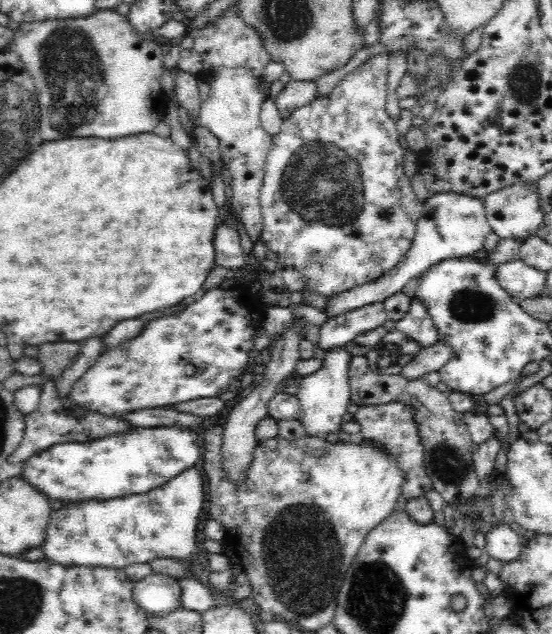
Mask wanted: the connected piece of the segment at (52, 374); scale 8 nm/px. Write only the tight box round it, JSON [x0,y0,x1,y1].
[36,341,81,380]

